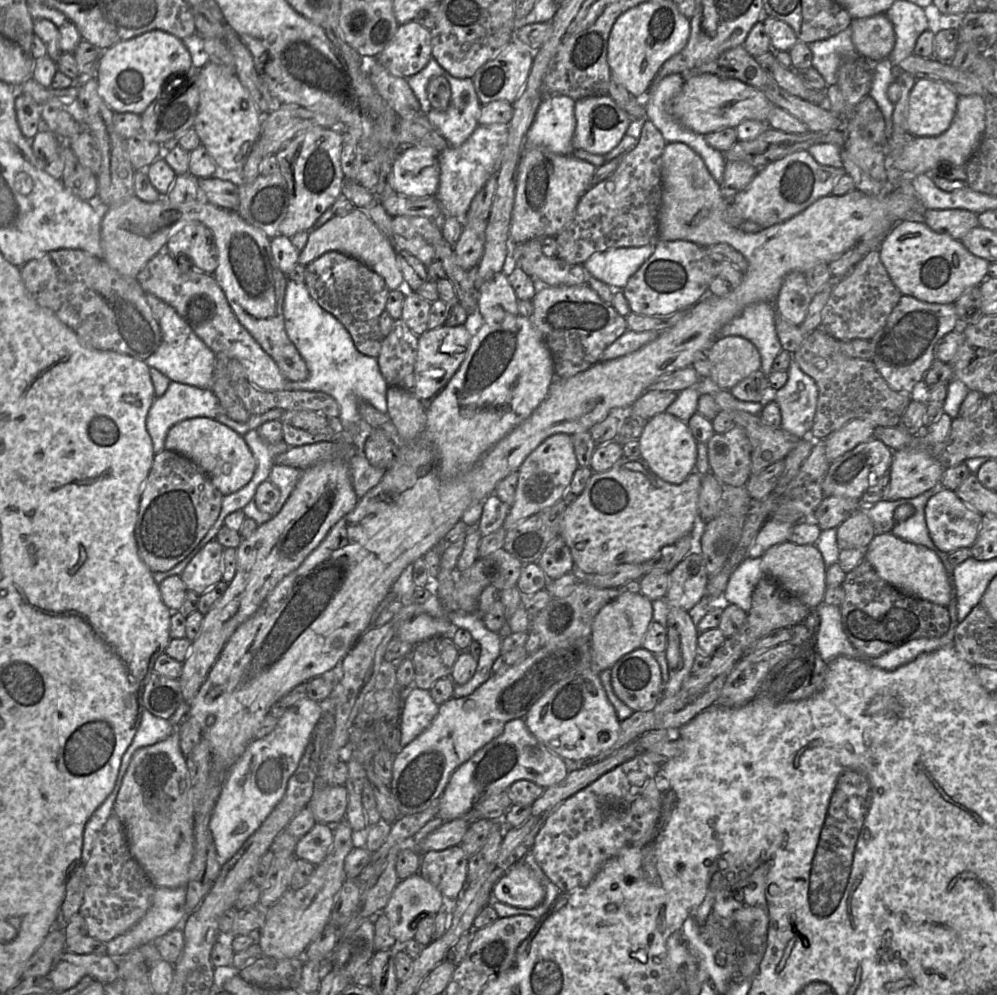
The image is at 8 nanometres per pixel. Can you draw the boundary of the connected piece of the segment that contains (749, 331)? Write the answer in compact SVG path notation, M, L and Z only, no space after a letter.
M772 302L750 304L721 328L716 339L735 335L751 341L761 357L760 370L768 376L775 358L783 349L776 332L775 316Z

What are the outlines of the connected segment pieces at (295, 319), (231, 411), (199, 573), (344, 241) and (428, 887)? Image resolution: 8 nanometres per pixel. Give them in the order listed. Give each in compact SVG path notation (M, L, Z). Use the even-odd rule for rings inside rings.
M288 279L283 304L285 330L305 360L309 375L302 381L286 384L287 390L320 391L332 396L340 408L340 427L357 428L362 417L359 403L366 401L381 413L387 413L387 389L377 359L362 354L344 325L324 310L309 294L304 282Z
M171 381L166 392L162 396L155 398L146 416L146 429L152 441L153 451L156 454L164 450L167 433L178 422L194 417L215 419L220 413L227 414L229 418L237 422L246 422L250 416L242 403L224 410L216 395L209 388L199 388Z
M215 539L207 543L180 575L187 591L201 596L222 580L225 548Z
M354 207L344 216L334 215L321 227L310 231L305 248L299 252L298 263L306 266L329 251L338 251L361 261L385 280L390 291L404 288L404 278L397 263L394 245L362 209Z
M416 873L404 880L398 882L393 890L390 899L383 909L391 924L392 934L397 940L399 946L405 942L414 939L415 929L418 921L425 915L433 915L448 903L438 889L426 881L419 873Z

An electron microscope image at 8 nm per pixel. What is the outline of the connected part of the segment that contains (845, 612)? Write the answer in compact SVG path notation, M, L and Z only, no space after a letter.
M865 558L846 574L841 585L845 593L840 605L843 630L861 654L860 660L876 658L914 639L941 637L949 630L946 607L904 595L884 581Z

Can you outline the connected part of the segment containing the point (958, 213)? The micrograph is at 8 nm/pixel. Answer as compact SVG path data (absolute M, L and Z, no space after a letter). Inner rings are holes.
M925 209L923 221L932 230L961 240L978 226L978 214L965 209Z

